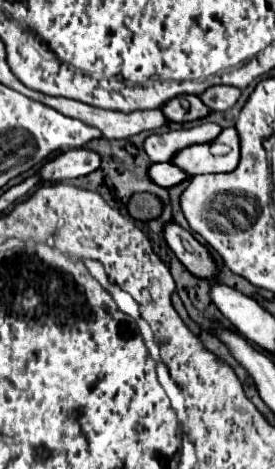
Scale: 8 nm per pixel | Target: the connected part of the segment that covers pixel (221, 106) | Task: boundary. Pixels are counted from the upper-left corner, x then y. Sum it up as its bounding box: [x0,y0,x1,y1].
[199,85,241,111]

